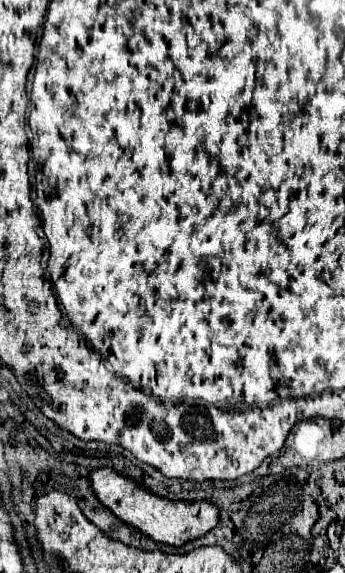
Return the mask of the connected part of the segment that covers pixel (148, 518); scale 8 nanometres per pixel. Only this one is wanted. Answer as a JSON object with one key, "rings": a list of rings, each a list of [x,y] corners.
{"rings":[[[99,467],[89,473],[91,489],[95,497],[105,505],[115,517],[119,517],[123,523],[139,529],[141,533],[149,535],[157,543],[167,543],[167,545],[183,545],[187,541],[199,539],[205,533],[209,533],[217,521],[219,521],[219,509],[209,503],[209,501],[169,501],[153,495],[151,491],[139,487],[137,483],[129,481],[127,477],[115,473],[109,467]]]}

